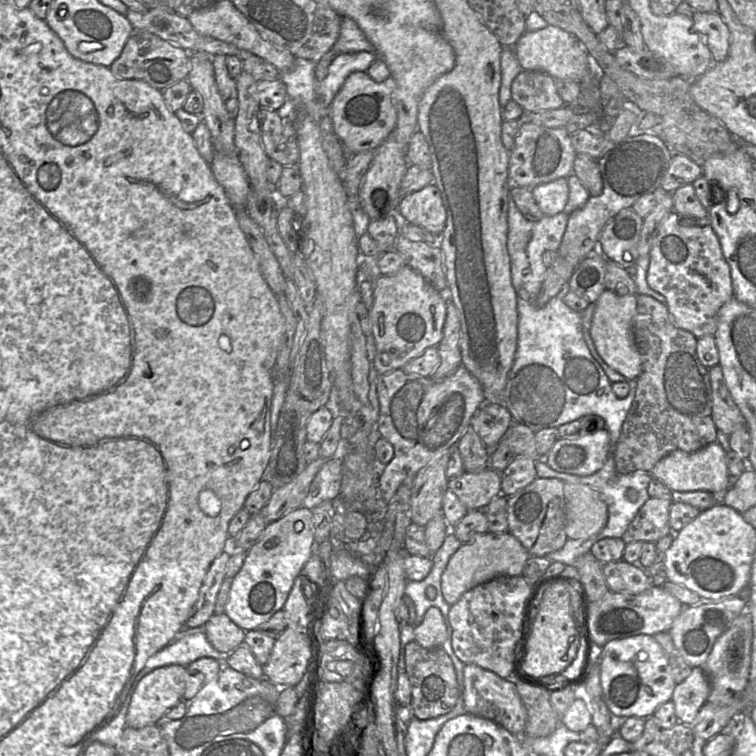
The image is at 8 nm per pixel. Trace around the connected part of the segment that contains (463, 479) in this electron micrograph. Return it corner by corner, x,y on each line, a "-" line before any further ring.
490,466
476,473
464,471
448,480
448,489
455,493
468,511
484,510
495,496
501,494
500,474

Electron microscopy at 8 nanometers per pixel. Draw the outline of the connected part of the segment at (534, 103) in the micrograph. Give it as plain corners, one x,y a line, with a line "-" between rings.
522,70
511,83
511,99
529,112
557,109
565,105
555,79
541,71

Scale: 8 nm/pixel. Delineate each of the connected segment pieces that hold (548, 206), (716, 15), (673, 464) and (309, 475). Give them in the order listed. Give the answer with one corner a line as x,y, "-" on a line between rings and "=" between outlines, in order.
566,177
539,184
532,187
531,191
544,216
562,212
568,202
569,189
=
694,12
694,26
707,44
713,62
726,59
730,49
730,31
719,12
=
718,441
708,444
704,448
688,453
674,450
659,460
649,472
652,477
659,479
671,491
707,491
719,492
731,486
730,473
726,464
726,451
=
318,457
291,482
274,489
269,501
260,513
268,523
278,520
291,510
301,507
316,474
327,459

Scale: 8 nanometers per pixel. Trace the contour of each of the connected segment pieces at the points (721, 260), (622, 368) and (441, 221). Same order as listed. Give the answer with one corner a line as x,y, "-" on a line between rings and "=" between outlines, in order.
674,210
662,221
649,252
647,283
662,294
671,323
691,332
697,339
717,331
719,309
734,297
730,267
709,219
681,217
=
605,289
595,302
590,335
603,360
612,369
626,377
636,380
642,371
642,358
634,340
633,318
637,310
637,295
620,295
=
434,183
402,196
397,216
402,222
422,226
439,238
447,219
441,193

